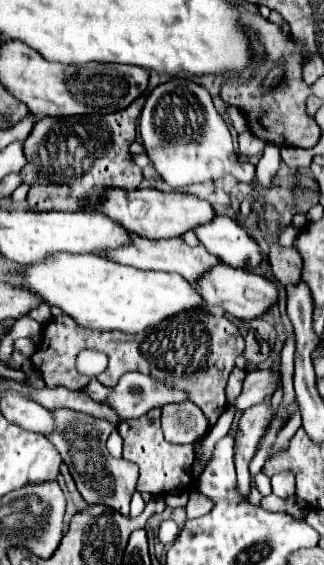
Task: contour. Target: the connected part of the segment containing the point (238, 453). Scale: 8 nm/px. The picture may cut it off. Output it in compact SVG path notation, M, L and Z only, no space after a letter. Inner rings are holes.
M268 396L258 406L244 410L238 422L234 462L236 462L236 474L238 474L238 490L240 494L244 494L244 498L248 496L250 482L252 482L252 476L248 472L248 462L252 460L270 418L272 418L272 412L270 412L270 396Z

